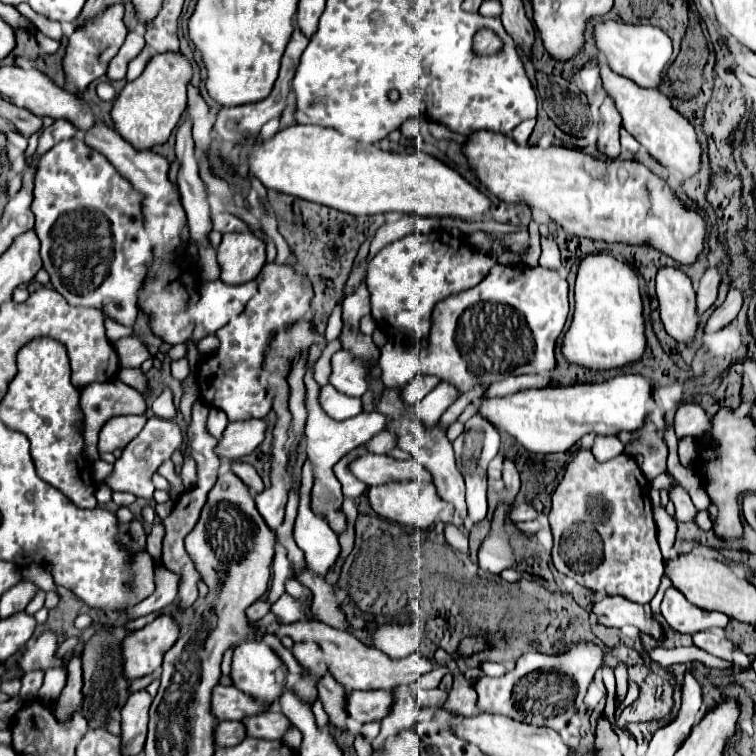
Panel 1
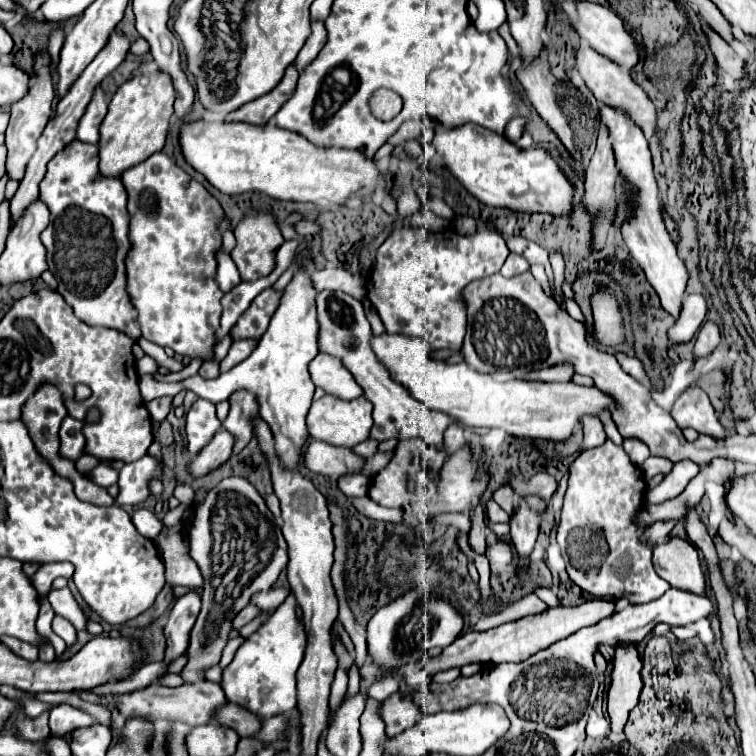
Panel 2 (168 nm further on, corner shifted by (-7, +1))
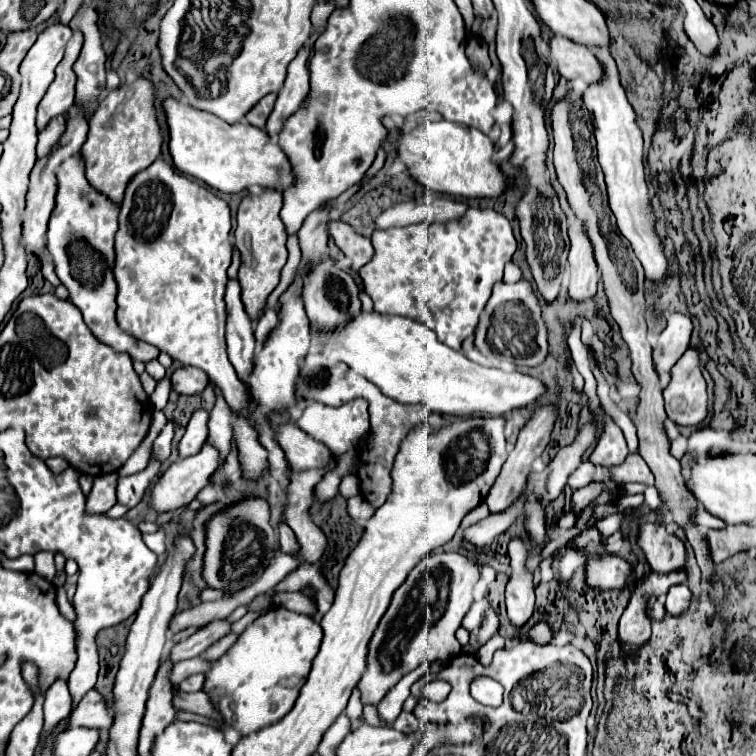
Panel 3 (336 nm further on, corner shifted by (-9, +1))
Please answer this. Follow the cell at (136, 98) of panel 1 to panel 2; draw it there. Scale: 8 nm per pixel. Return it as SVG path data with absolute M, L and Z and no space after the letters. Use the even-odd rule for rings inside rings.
M151 72L135 76L115 92L109 102L109 112L101 124L99 140L99 170L103 176L121 176L123 170L147 160L165 146L169 132L169 118L175 108L175 86L167 72Z

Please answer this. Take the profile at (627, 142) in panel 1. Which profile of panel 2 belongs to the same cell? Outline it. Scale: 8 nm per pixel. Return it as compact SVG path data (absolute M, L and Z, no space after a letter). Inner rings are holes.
M603 106L601 108L601 124L605 124L609 128L609 132L611 132L613 150L615 150L615 158L617 158L617 166L619 166L621 178L627 182L629 188L633 188L637 192L637 198L633 200L633 208L631 208L631 218L621 228L623 240L625 240L631 256L643 268L647 280L651 282L651 286L659 294L661 306L673 318L677 318L681 314L681 304L683 304L683 298L685 298L685 288L687 288L689 272L687 272L683 260L677 256L677 248L671 242L671 238L669 238L669 234L667 234L667 230L663 226L661 198L659 198L657 182L653 178L653 164L651 164L649 144L647 144L643 132L641 132L641 128L635 126L619 110Z

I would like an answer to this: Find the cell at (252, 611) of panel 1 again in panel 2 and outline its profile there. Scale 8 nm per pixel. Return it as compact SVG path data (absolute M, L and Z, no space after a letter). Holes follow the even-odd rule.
M255 604L245 606L245 608L235 616L235 620L233 620L233 628L241 628L241 626L245 626L245 624L251 622L259 612L261 612L261 608L255 606Z

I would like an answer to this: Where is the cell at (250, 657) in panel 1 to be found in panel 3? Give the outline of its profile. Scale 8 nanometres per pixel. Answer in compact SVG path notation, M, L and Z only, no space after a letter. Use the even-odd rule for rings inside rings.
M281 606L271 608L267 614L259 616L255 622L251 622L237 638L237 642L211 664L211 668L205 672L205 684L203 692L207 692L213 708L221 714L223 722L231 728L235 728L239 734L247 736L251 732L261 730L263 726L279 722L295 704L301 686L305 684L309 676L311 662L315 654L319 652L321 644L321 626L305 614L297 614L291 610L285 610Z

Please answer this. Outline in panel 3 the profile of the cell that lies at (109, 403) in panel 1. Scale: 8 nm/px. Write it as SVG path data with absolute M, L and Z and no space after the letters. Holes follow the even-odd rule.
M183 366L177 368L173 374L173 390L177 394L185 394L185 396L193 396L199 394L207 388L209 378L203 370L193 368L193 366Z

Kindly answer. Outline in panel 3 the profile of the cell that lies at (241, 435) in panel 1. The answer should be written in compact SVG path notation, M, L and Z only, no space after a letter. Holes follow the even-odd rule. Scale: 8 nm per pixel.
M205 444L199 454L173 462L151 488L149 508L155 512L169 512L187 506L215 472L217 460L219 452Z

